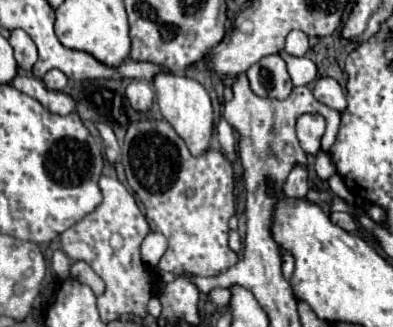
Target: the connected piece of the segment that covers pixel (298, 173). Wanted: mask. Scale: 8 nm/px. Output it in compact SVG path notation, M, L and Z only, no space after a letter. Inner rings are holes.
M294 166L292 172L286 178L284 184L284 196L286 198L294 198L294 200L304 200L308 194L308 170Z

